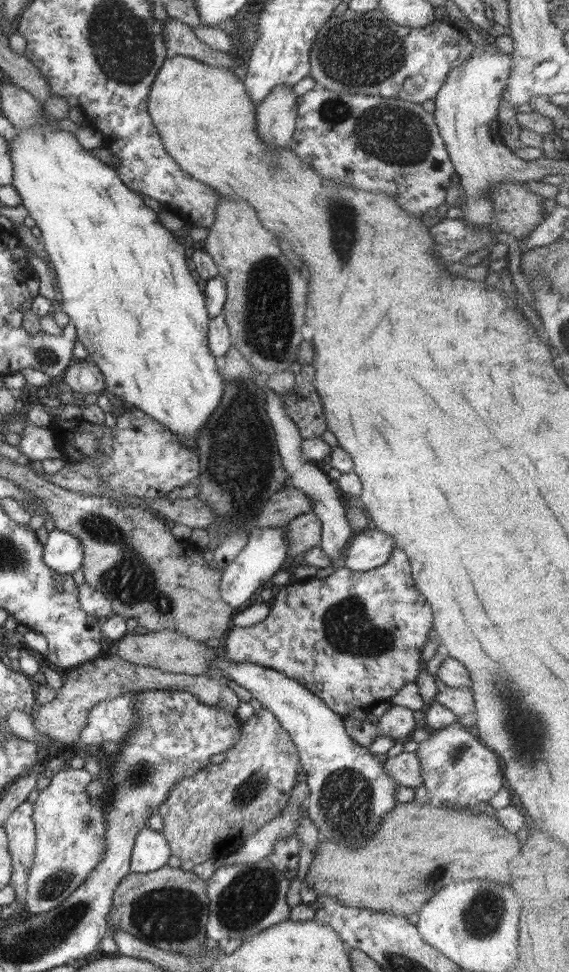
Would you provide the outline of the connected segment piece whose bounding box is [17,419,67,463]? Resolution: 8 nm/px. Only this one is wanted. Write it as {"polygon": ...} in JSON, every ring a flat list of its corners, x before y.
{"polygon":[[24,420,24,431,21,436,21,442,18,448,22,453,22,460,25,462,42,461,42,460,61,460,65,461,62,454,62,447,56,444,54,436,50,429,46,427,36,427,30,420]]}

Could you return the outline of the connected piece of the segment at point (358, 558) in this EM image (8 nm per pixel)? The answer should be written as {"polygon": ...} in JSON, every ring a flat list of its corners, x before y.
{"polygon":[[373,527,357,532,346,547,343,566,356,572,372,570,389,559,394,546,394,539]]}

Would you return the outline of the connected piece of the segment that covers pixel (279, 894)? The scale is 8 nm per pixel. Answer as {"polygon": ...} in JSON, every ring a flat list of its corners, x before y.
{"polygon":[[261,858,256,862,243,862,221,866,207,882,207,898,210,916,206,924,208,941,218,942,222,939,246,940,252,936,289,920,290,910,287,893,290,879,268,860]]}

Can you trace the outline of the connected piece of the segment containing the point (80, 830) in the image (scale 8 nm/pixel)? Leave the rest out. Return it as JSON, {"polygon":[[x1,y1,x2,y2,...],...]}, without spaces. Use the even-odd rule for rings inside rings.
{"polygon":[[72,767,49,774,50,784,39,793,33,804,32,818,35,822,35,859,26,881,26,908,32,914,50,912,69,898,74,890,86,881,88,875,96,869,105,849,105,812,102,807,94,807,95,800,88,797,85,788,94,778,86,769]]}

